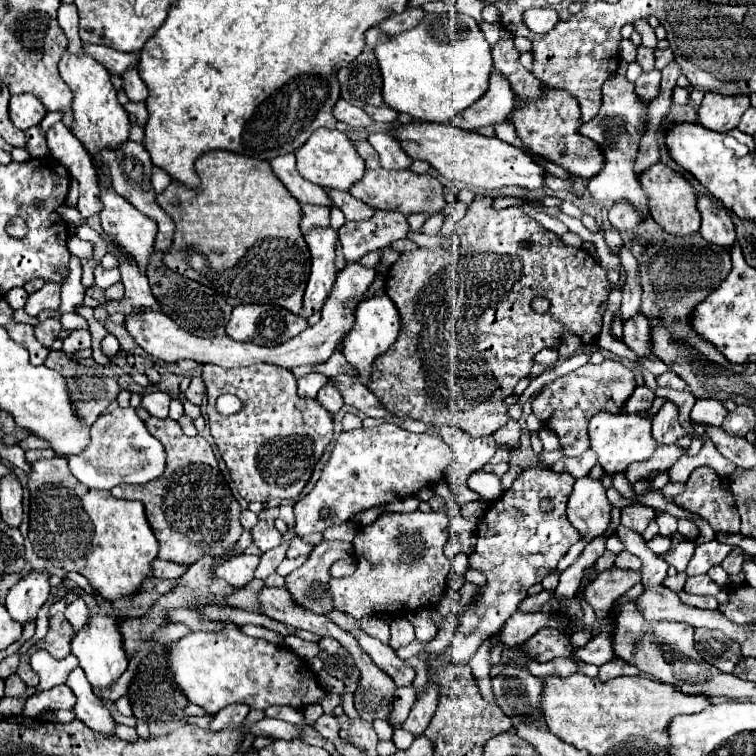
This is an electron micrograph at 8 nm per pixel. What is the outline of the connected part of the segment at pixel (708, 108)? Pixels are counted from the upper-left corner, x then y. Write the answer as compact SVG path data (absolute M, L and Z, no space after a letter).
M706 94L698 110L698 118L700 124L708 130L730 132L738 126L740 116L748 110L748 106L750 106L750 98L744 94L738 96Z

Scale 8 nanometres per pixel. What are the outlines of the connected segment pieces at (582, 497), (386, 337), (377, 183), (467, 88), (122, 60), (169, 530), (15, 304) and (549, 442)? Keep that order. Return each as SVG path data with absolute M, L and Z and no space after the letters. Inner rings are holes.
M584 476L576 480L566 516L582 536L600 536L610 524L610 510L612 504L606 498L606 488L600 478Z
M388 296L368 298L368 300L362 300L358 304L358 308L356 308L356 326L344 338L342 352L346 356L346 362L350 362L350 366L354 366L358 370L356 378L360 378L362 384L370 382L370 372L372 372L374 360L380 354L384 354L396 342L398 330L400 330L400 316L398 316L398 310L394 314L394 302Z
M360 140L356 144L356 152L364 158L366 162L366 172L362 176L362 180L358 184L352 184L350 186L350 194L358 200L362 200L364 204L372 206L374 210L396 210L396 212L402 212L404 216L410 216L410 214L434 214L434 212L440 212L446 208L446 198L444 198L444 186L432 178L430 174L416 174L412 170L384 170L380 166L380 158L378 158L378 152L366 142L366 140Z
M428 14L412 30L390 36L374 48L384 78L382 98L390 108L426 122L450 122L454 114L472 106L488 90L492 46L472 16L466 16L466 30L456 28L456 20L446 22L442 16Z
M82 44L82 46L84 46L84 50L86 50L88 54L92 54L100 64L104 64L110 74L122 76L126 70L140 66L138 54L124 54L124 52L110 50L110 48L106 48L106 46L96 46L96 44Z
M150 416L146 422L148 432L158 438L166 450L166 470L160 478L146 484L114 486L112 496L140 500L146 508L146 518L160 544L158 558L178 562L184 566L194 564L198 558L224 556L240 538L240 504L232 496L212 452L212 446L200 434L190 438L182 432L180 424L170 418Z
M12 288L12 290L6 294L6 302L8 302L14 310L24 308L26 300L28 300L28 292L26 292L24 288Z
M542 426L542 428L540 428L538 436L540 436L542 444L544 444L544 450L554 452L554 450L560 446L560 444L558 444L558 436L556 436L556 432L554 432L554 430L550 430L550 428L546 428L546 426Z

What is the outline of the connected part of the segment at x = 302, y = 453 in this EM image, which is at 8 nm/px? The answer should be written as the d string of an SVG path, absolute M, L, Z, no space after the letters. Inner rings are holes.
M204 364L202 378L208 388L206 412L210 434L240 496L248 502L296 498L332 440L332 414L318 400L300 398L296 392L294 374L274 364L254 364L230 370ZM226 392L236 394L244 402L244 408L238 414L222 416L216 412L216 398Z

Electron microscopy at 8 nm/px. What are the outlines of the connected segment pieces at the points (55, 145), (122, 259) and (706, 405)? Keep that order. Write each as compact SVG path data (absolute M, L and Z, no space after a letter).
M56 122L48 132L46 132L46 142L52 152L52 156L66 166L70 176L78 180L80 184L80 198L78 198L78 210L82 218L86 220L88 216L96 214L102 210L102 204L98 200L100 196L100 184L98 184L98 172L92 166L88 150L82 146L82 142L62 124Z
M106 232L100 234L102 240L108 244L108 254L116 256L118 258L118 270L122 274L122 284L126 288L126 296L124 300L116 301L112 303L109 300L105 304L98 303L93 298L84 298L84 304L86 306L92 306L92 308L103 308L108 314L117 312L132 312L132 310L142 310L142 308L152 308L152 310L160 310L156 298L152 296L150 292L150 286L148 286L148 278L140 272L138 264L132 262L132 258L118 246L112 242L110 236L106 236Z
M696 400L690 412L690 418L704 424L712 424L712 426L722 426L726 414L728 414L726 408L718 400Z

